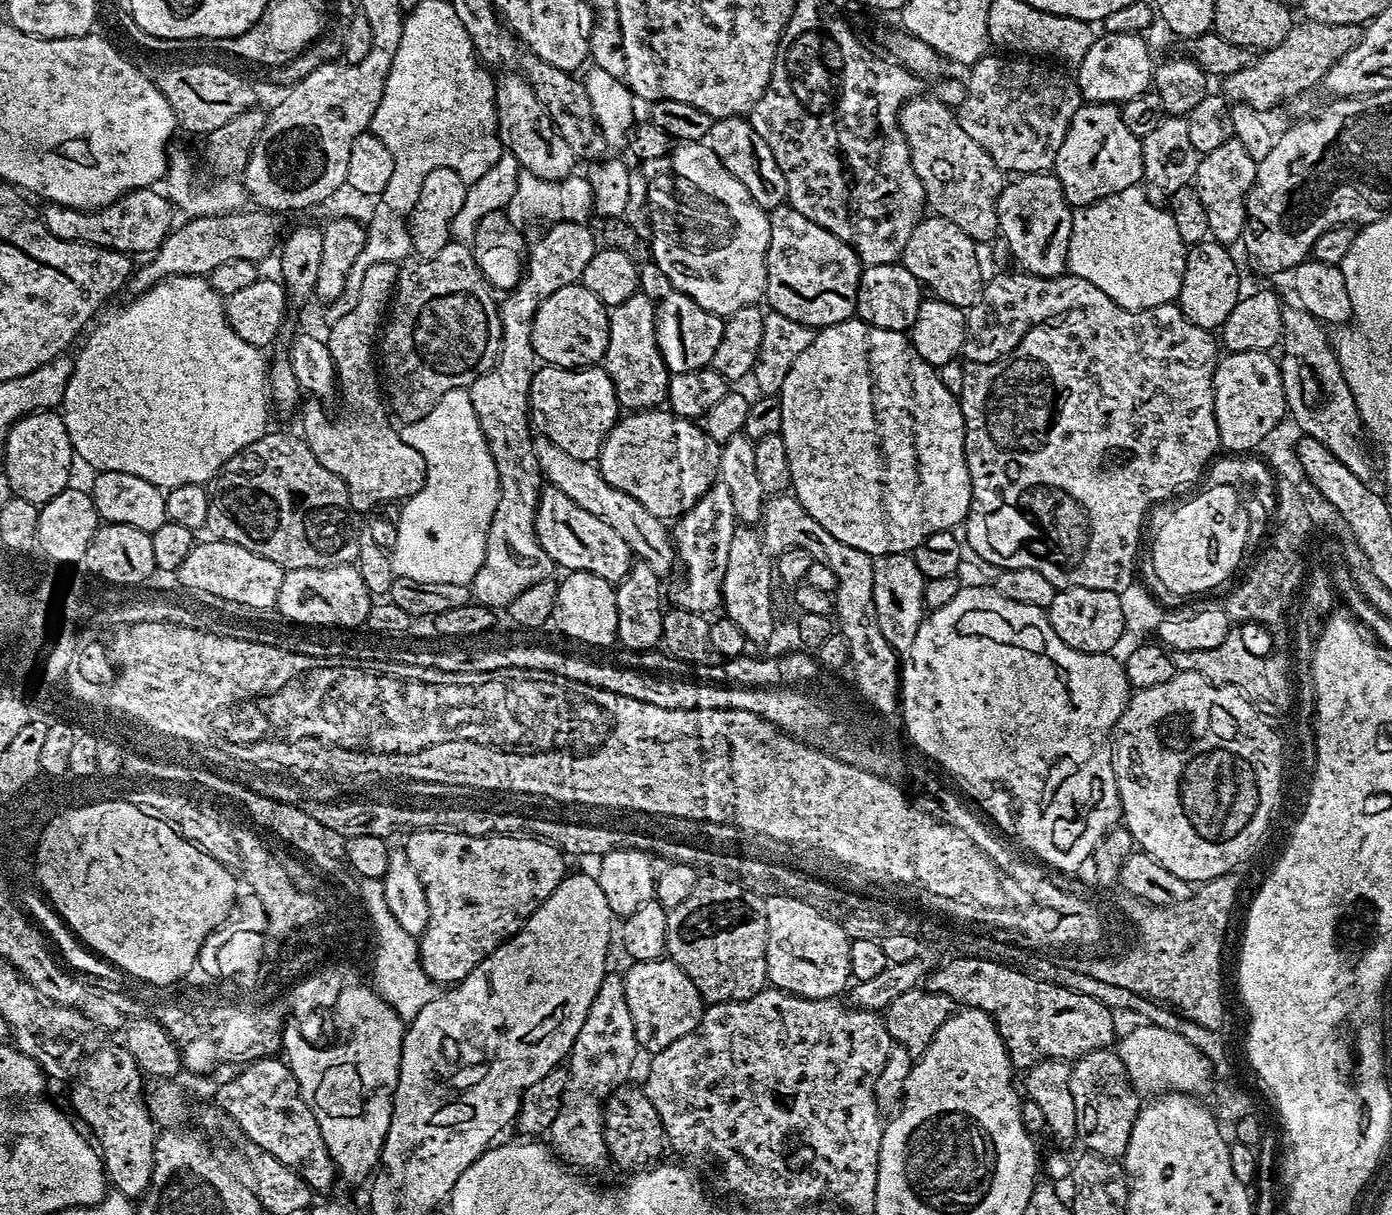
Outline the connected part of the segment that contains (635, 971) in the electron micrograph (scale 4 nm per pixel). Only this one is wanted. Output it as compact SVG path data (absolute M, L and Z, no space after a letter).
M667 958L659 960L638 960L627 965L629 968L622 972L624 989L626 990L626 1007L630 1009L630 1019L634 1021L634 1034L637 1045L644 1048L648 1054L666 1050L670 1042L678 1042L682 1034L690 1034L698 1026L706 1007L706 1001L698 994L698 986L686 978L686 974L675 962Z

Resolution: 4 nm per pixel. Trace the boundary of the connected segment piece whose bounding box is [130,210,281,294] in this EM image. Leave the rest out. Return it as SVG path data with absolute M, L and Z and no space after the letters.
M241 210L220 216L194 216L185 219L185 224L173 227L159 248L147 257L144 265L137 267L130 277L130 288L139 294L165 280L168 276L207 277L222 262L251 260L261 262L273 255L278 244L276 231L280 228L281 217L269 211Z

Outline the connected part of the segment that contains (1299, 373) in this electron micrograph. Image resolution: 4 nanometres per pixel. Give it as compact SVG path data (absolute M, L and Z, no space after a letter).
M1285 307L1284 335L1282 349L1284 357L1279 357L1282 386L1284 387L1284 403L1290 413L1290 420L1301 428L1304 436L1314 438L1346 466L1358 478L1371 481L1372 456L1368 453L1369 437L1366 435L1364 420L1360 416L1358 406L1354 402L1354 394L1350 394L1350 386L1346 386L1346 378L1342 374L1340 359L1336 357L1333 341L1328 341L1328 332L1323 323L1304 311L1303 307Z

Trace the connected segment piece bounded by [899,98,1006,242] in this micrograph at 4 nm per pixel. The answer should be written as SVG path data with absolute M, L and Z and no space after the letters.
M935 98L924 99L909 100L900 109L899 118L900 129L910 150L910 162L914 166L914 174L918 174L922 182L927 207L937 216L950 218L950 222L954 222L954 226L959 226L971 240L983 242L997 239L1000 230L998 198L1006 183L1005 173L1001 172L994 158L990 158L990 154L986 154L986 150L982 150L982 146L978 146L978 142L974 142L974 138L970 138L966 130L962 130L955 111L949 105Z

